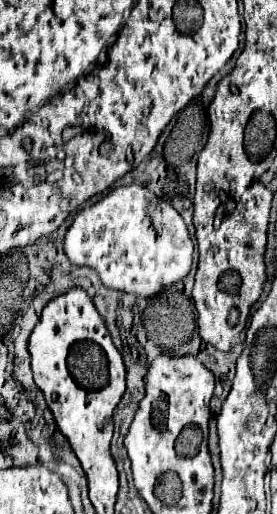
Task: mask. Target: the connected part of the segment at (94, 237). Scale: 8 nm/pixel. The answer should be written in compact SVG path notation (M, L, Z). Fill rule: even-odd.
M132 184L110 190L74 218L64 236L64 254L74 266L92 268L104 288L152 298L188 276L192 240L182 216L168 202Z

